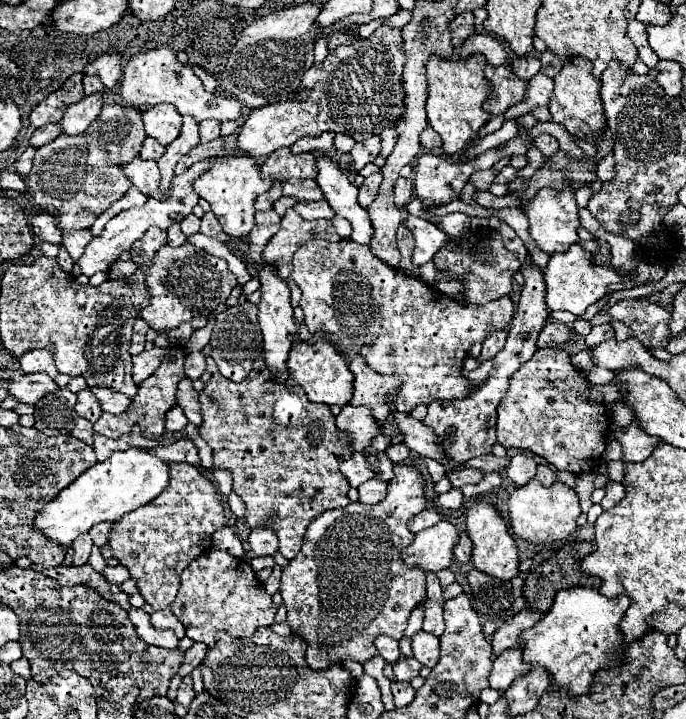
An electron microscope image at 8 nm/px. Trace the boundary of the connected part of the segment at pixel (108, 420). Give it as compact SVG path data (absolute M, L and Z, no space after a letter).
M180 351L178 355L174 355L168 361L164 359L162 365L156 369L156 373L150 375L146 381L142 381L138 385L138 393L132 399L132 403L128 405L128 409L122 415L102 413L102 417L98 419L98 423L94 423L94 431L100 433L100 435L104 435L104 437L118 439L120 435L130 433L130 429L134 425L138 425L144 437L148 437L148 439L160 439L162 433L164 433L164 417L176 405L176 385L178 385L178 377L180 377L180 381L182 381L182 377L186 377L186 373L184 373L184 359L186 359L186 351Z

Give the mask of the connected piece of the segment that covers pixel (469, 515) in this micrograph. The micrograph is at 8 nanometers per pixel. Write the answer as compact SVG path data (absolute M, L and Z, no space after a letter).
M476 503L466 511L466 533L470 535L474 549L472 549L472 563L476 569L490 573L492 577L506 579L510 581L512 577L518 575L518 549L516 541L508 533L506 521L502 515L496 511L494 505L488 503Z

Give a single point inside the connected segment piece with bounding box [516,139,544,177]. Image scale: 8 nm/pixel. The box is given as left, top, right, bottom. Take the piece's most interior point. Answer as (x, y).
(536, 159)

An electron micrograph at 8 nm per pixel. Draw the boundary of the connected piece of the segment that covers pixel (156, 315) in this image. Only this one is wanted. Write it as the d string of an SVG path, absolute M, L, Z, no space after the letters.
M184 243L182 247L164 245L146 265L148 275L144 279L144 285L148 289L150 303L138 313L138 317L142 317L154 331L176 329L180 323L190 321L198 315L208 317L230 297L230 291L236 287L234 275L228 271L226 261L212 257L210 253L190 243Z

